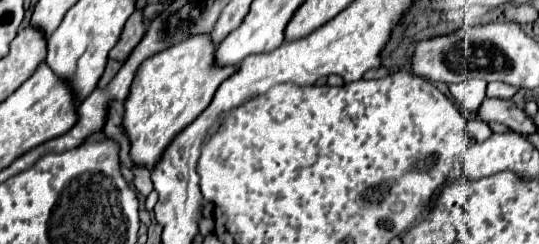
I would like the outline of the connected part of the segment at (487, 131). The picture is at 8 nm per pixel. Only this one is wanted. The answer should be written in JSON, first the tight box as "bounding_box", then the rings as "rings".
{"bounding_box":[467,118,493,142],"rings":[[[473,118],[473,120],[469,120],[469,124],[467,124],[467,130],[475,136],[475,140],[477,142],[481,142],[481,140],[487,140],[491,134],[493,134],[493,130],[491,130],[491,126],[489,124],[485,124],[483,120],[479,120],[479,118]]]}

